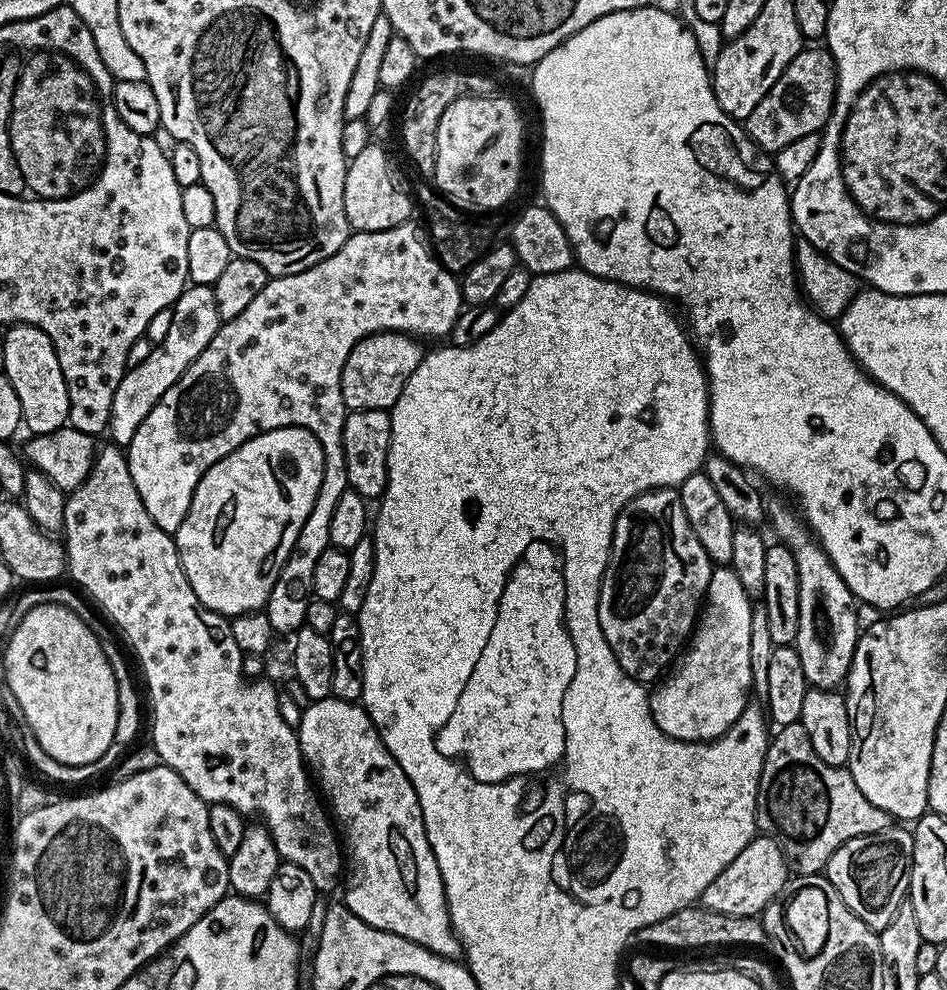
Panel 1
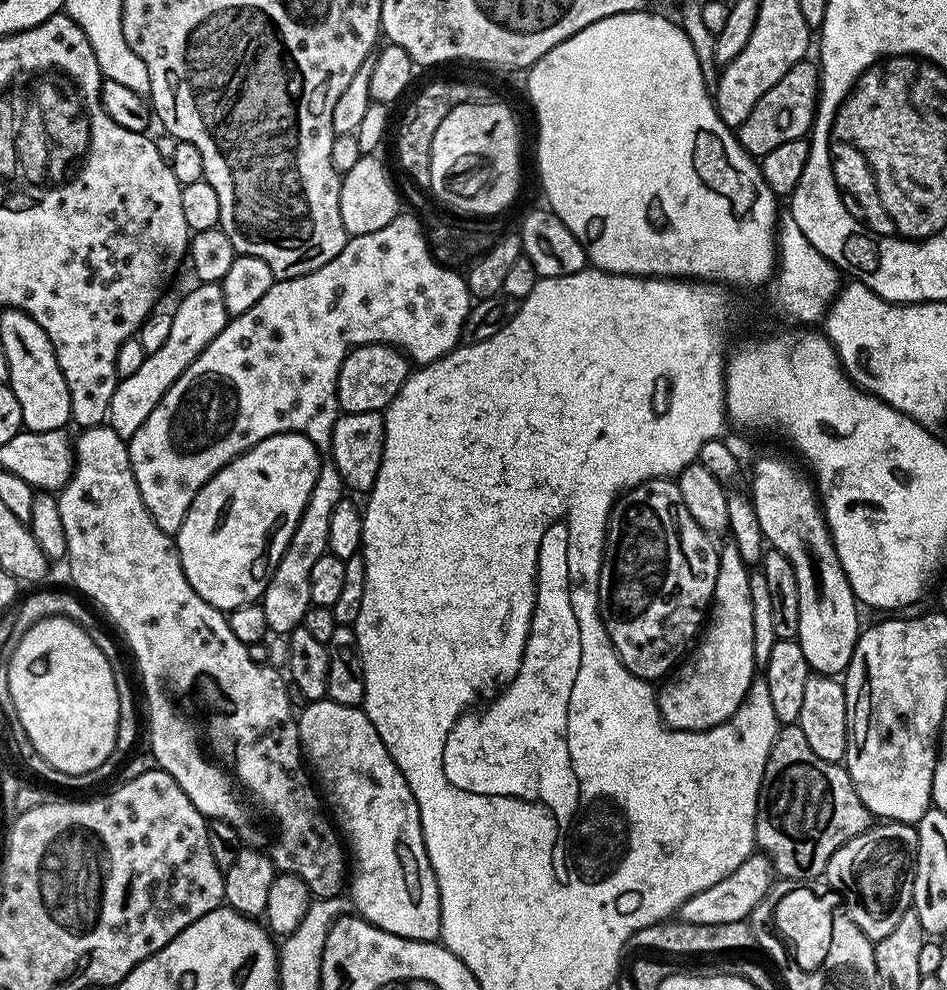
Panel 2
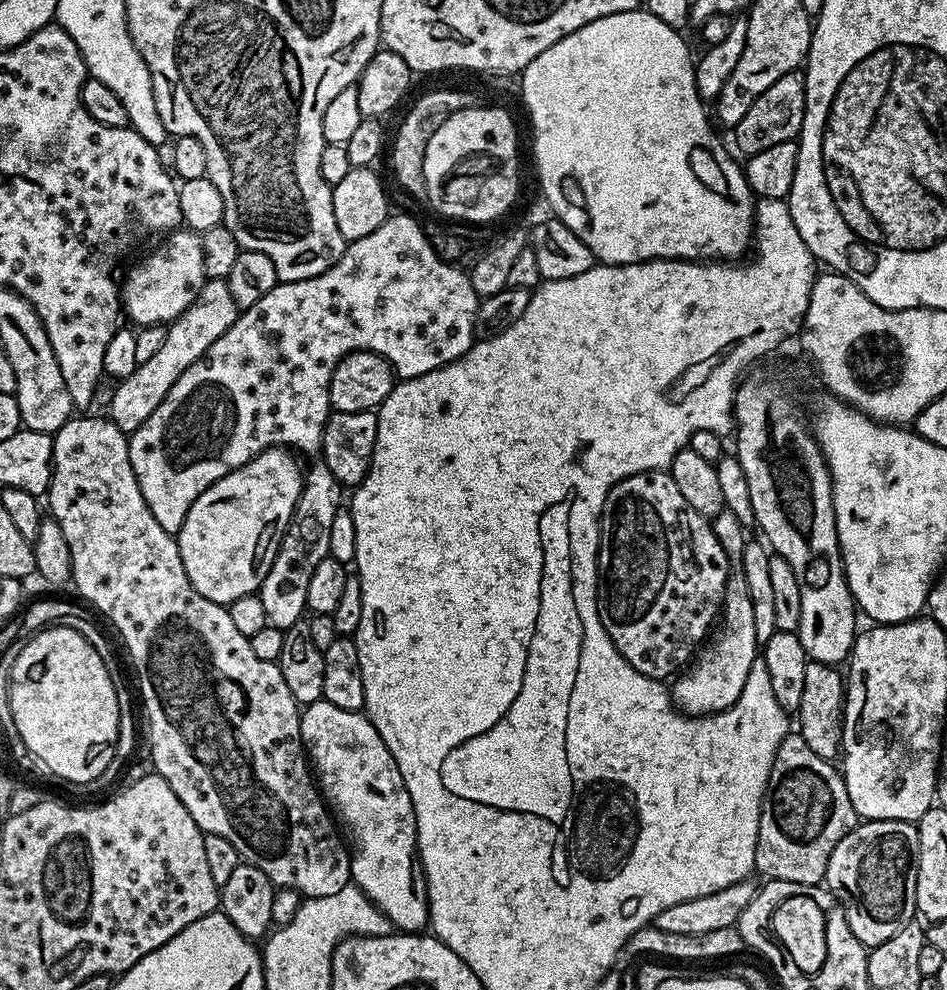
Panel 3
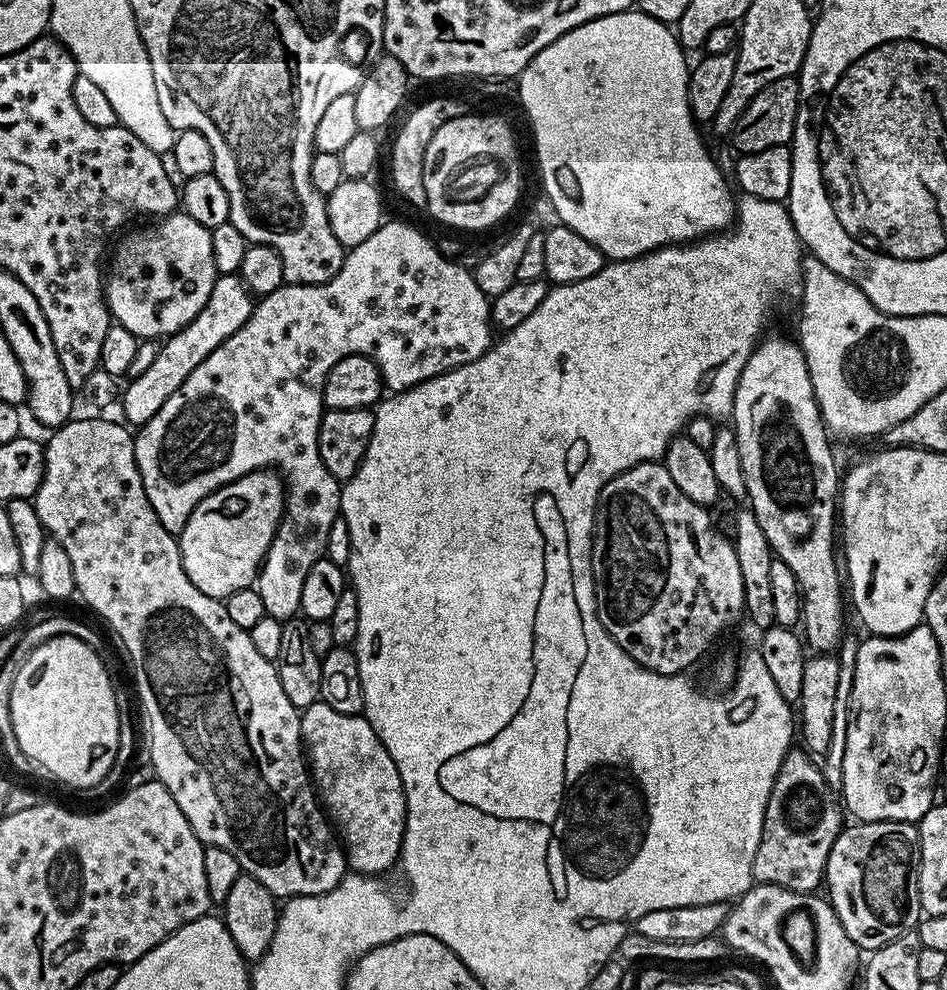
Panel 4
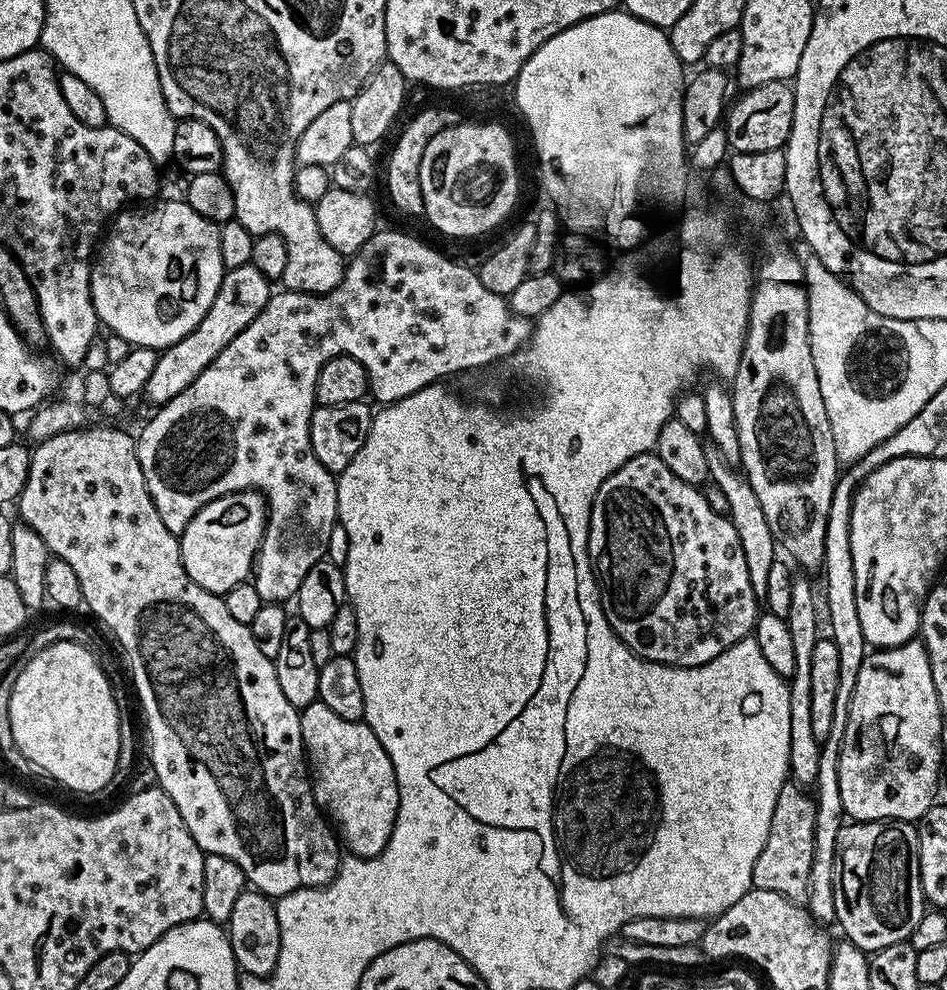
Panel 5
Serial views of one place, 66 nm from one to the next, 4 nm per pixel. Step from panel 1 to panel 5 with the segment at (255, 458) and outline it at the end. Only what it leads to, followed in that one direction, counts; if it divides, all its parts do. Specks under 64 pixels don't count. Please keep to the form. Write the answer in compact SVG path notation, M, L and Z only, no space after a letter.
M259 491L231 492L222 498L214 498L214 502L202 506L202 510L198 510L183 532L179 533L180 553L186 566L186 574L190 574L190 578L198 582L198 586L217 594L229 592L234 586L245 583L253 575L256 554L260 551L267 524L268 505Z

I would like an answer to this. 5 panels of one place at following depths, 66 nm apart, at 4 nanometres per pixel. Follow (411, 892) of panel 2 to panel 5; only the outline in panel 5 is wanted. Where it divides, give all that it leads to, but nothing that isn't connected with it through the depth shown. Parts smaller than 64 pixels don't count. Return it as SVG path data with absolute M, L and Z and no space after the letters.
M319 698L310 706L299 709L299 713L306 763L310 769L316 804L334 825L343 847L351 855L379 856L386 842L390 842L398 814L398 782L390 754L382 750L382 742L378 742L374 730L370 730L370 726L363 720L338 718L338 714L334 714L334 710L330 710L330 706L326 706Z

